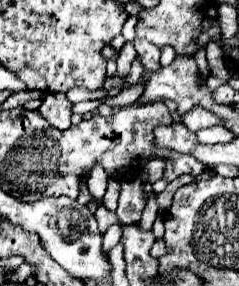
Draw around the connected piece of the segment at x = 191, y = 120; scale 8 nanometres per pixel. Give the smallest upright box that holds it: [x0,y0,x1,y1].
[182,107,222,132]

